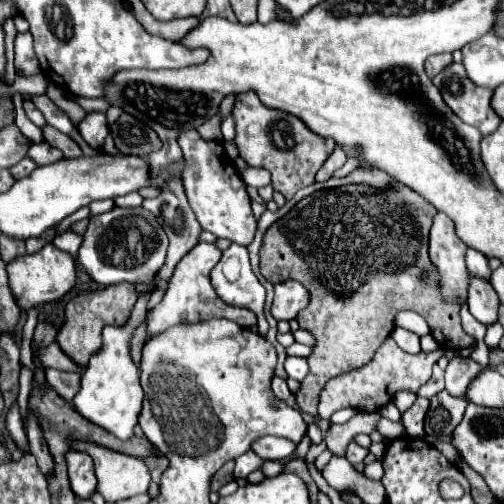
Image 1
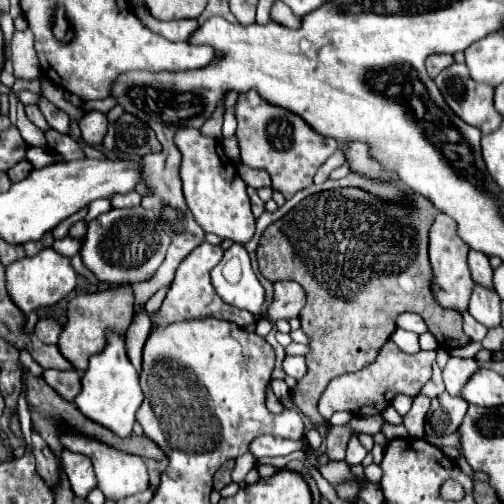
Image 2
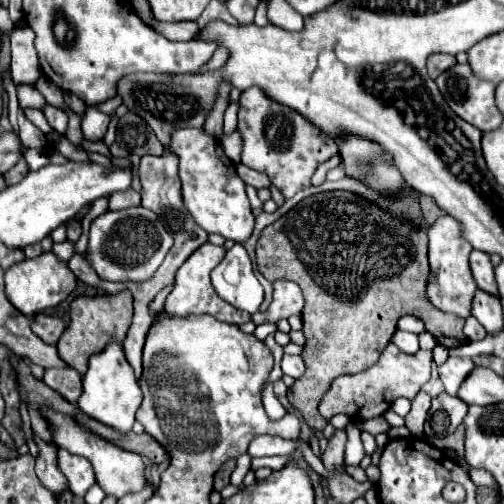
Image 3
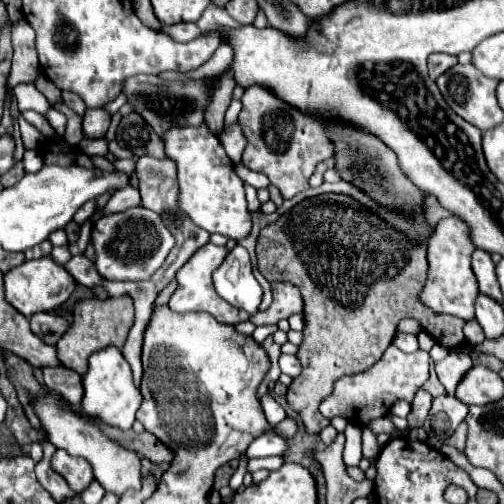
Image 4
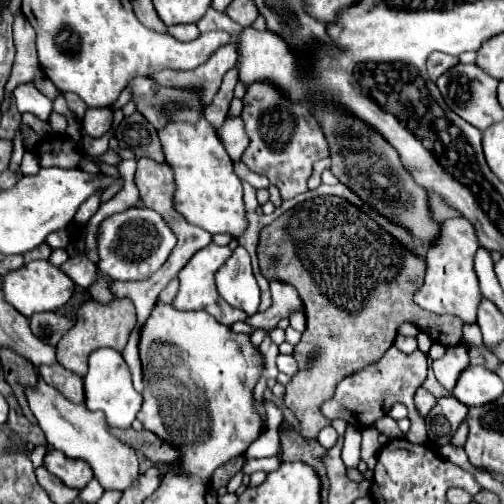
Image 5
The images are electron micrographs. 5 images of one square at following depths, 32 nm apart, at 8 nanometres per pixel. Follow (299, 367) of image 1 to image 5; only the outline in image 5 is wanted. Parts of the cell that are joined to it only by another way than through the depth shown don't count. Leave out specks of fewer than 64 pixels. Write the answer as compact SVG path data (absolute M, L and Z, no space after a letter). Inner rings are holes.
M280 354L278 356L278 370L284 372L284 374L288 374L288 376L294 376L298 372L298 362L292 356Z

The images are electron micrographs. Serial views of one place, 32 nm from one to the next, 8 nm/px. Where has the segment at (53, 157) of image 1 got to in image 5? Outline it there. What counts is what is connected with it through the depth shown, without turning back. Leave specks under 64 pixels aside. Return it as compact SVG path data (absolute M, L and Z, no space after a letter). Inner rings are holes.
M26 150L24 158L22 158L22 174L32 174L32 172L38 172L40 170L40 160L38 160L38 154L32 152L32 150Z

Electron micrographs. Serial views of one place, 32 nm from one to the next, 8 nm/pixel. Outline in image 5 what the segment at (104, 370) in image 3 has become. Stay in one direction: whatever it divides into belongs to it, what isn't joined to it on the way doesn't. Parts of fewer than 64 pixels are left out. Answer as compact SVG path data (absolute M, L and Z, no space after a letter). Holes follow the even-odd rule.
M100 348L92 352L88 360L88 374L84 376L84 392L86 392L84 406L92 412L96 410L104 412L106 422L116 428L130 428L136 418L136 412L142 406L142 394L136 392L132 386L128 364L124 362L122 354L114 348Z

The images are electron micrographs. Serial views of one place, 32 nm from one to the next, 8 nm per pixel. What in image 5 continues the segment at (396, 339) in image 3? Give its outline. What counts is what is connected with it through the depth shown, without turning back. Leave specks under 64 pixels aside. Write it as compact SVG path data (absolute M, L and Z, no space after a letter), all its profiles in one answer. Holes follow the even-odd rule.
M398 334L396 340L394 340L394 344L396 344L396 348L400 348L406 354L418 350L418 344L416 344L416 338L414 336L402 336L402 334Z

